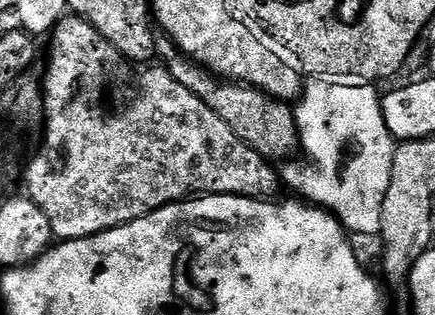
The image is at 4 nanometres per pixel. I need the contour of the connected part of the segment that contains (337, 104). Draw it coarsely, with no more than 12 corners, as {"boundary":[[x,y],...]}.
{"boundary":[[305,83],[298,186],[351,235],[382,229],[395,139],[370,84]]}

